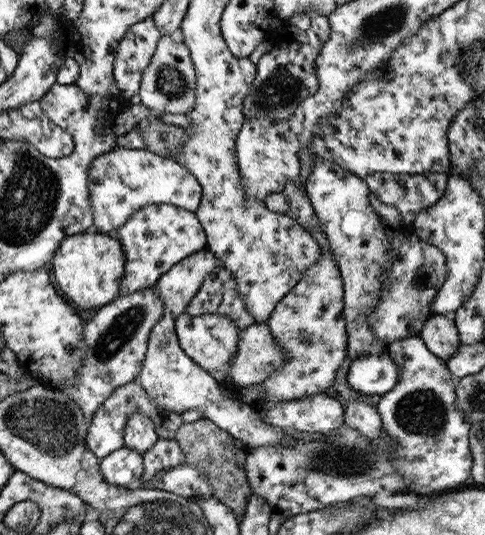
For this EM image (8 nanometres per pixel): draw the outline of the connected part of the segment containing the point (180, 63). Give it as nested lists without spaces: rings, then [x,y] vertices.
[[[162,35],[156,51],[145,68],[140,82],[140,102],[151,110],[167,114],[185,114],[193,110],[196,99],[196,70],[190,52],[183,42],[173,42],[170,35]]]

